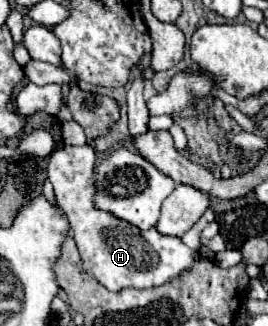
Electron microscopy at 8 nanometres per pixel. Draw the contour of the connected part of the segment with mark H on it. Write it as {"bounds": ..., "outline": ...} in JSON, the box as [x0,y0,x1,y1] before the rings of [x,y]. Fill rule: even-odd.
{"bounds":[48,145,194,289],"outline":[[[64,145],[54,149],[48,159],[48,179],[54,185],[58,205],[68,215],[84,267],[106,289],[156,287],[190,269],[194,255],[178,237],[164,237],[158,229],[136,229],[136,225],[128,225],[128,221],[120,221],[112,213],[104,213],[104,209],[92,205],[92,197],[96,195],[96,153],[92,145]]]}

